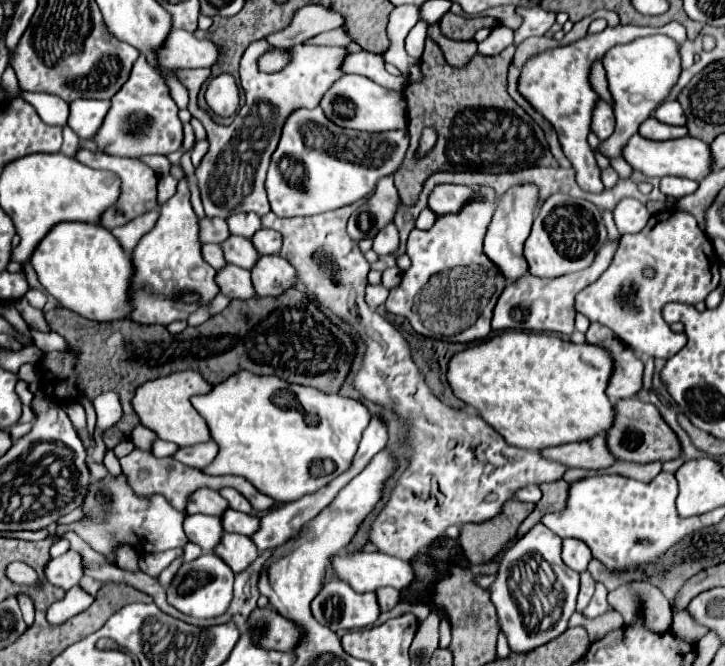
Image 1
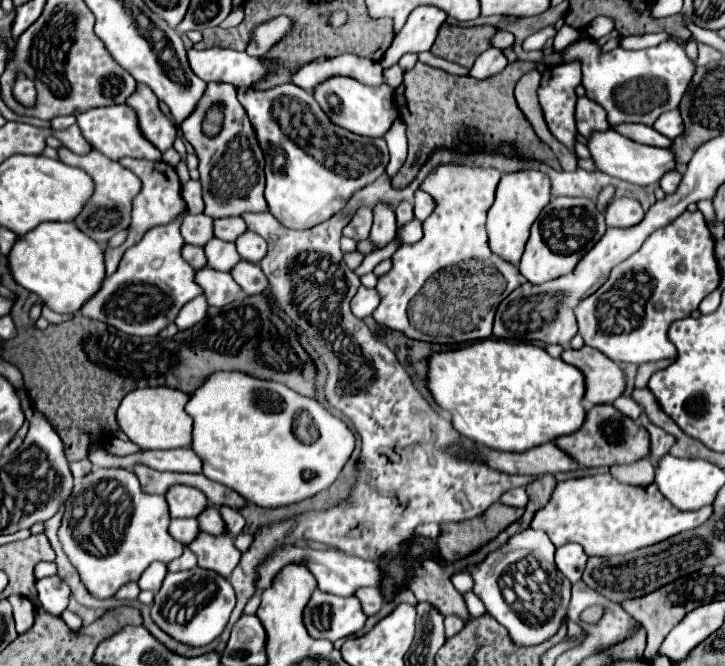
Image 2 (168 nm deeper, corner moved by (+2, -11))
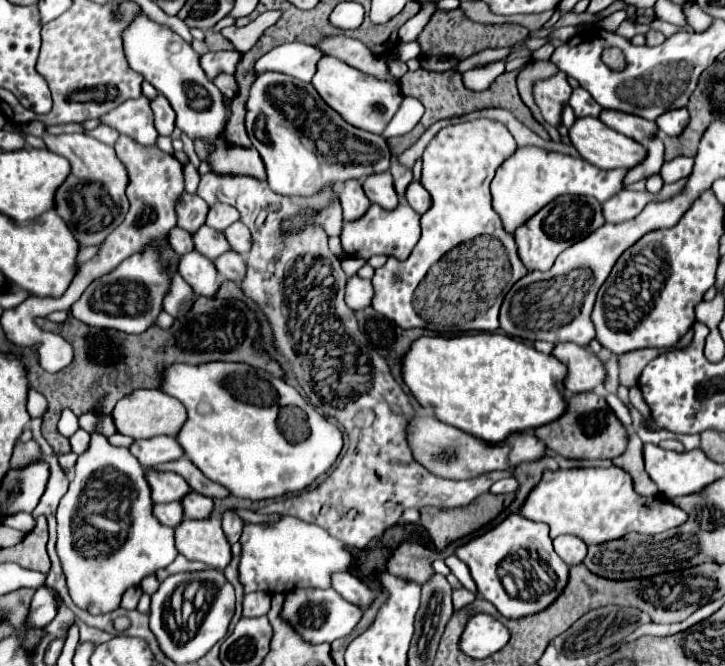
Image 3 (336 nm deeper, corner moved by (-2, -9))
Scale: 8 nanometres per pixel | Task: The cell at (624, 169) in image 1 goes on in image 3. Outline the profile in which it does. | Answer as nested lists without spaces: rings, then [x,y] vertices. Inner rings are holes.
[[[581,88],[573,90],[573,94],[569,98],[569,106],[573,108],[577,118],[585,118],[585,116],[599,118],[599,114],[603,112],[603,108],[597,106],[597,102],[593,102],[593,98],[589,98],[589,92],[581,90]]]

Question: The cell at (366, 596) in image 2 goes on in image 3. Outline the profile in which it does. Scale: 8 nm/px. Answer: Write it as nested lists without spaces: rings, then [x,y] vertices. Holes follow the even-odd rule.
[[[335,574],[333,576],[333,588],[349,602],[353,602],[359,608],[369,608],[375,600],[375,594],[369,590],[367,584],[363,584],[353,574]]]

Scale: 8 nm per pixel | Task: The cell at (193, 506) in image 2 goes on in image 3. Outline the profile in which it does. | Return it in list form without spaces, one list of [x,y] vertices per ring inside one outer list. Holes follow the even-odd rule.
[[[147,470],[147,482],[151,486],[155,504],[181,502],[191,492],[191,486],[179,474],[173,472]]]

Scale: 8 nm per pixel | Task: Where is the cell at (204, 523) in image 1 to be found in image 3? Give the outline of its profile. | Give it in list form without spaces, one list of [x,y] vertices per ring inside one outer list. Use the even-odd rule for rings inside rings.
[[[171,502],[171,504],[155,504],[153,506],[153,514],[159,518],[161,524],[175,528],[183,522],[183,506],[179,502]]]

